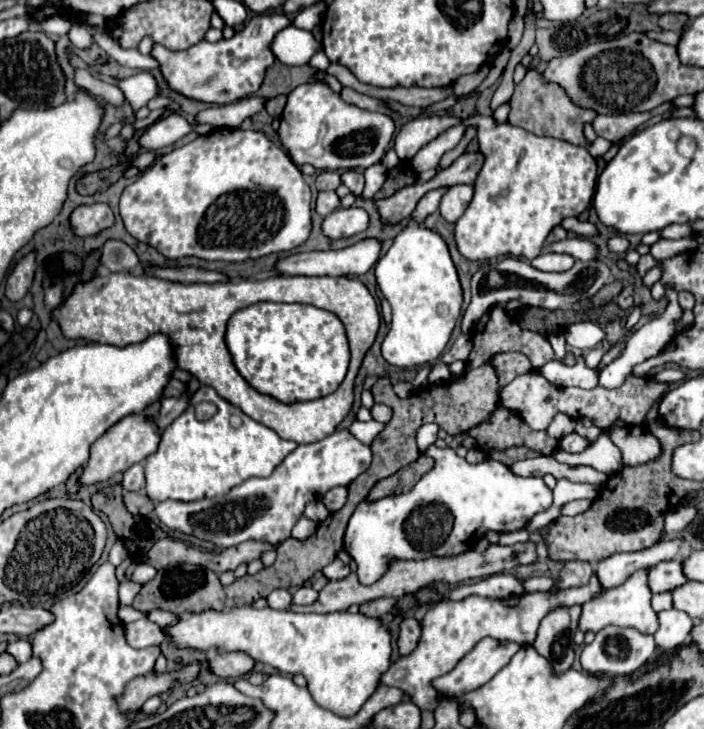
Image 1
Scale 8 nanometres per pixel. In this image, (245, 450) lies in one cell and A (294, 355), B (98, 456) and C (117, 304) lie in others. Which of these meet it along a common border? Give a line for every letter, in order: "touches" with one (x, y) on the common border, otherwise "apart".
A: apart
B: touches (156, 450)
C: touches (247, 414)

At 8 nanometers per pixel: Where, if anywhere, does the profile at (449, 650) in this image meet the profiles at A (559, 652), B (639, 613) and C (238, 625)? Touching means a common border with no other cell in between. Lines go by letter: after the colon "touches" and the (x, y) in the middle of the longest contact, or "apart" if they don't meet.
A: touches (549, 612)
B: touches (592, 598)
C: touches (384, 672)

